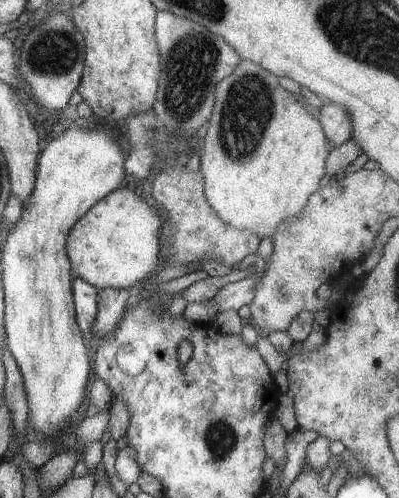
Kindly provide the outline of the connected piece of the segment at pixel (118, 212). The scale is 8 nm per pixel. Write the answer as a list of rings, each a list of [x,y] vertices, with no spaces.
[[[117,188],[94,203],[70,227],[65,251],[72,277],[82,279],[97,290],[126,289],[139,285],[160,270],[158,265],[160,217],[142,197],[130,189]]]

